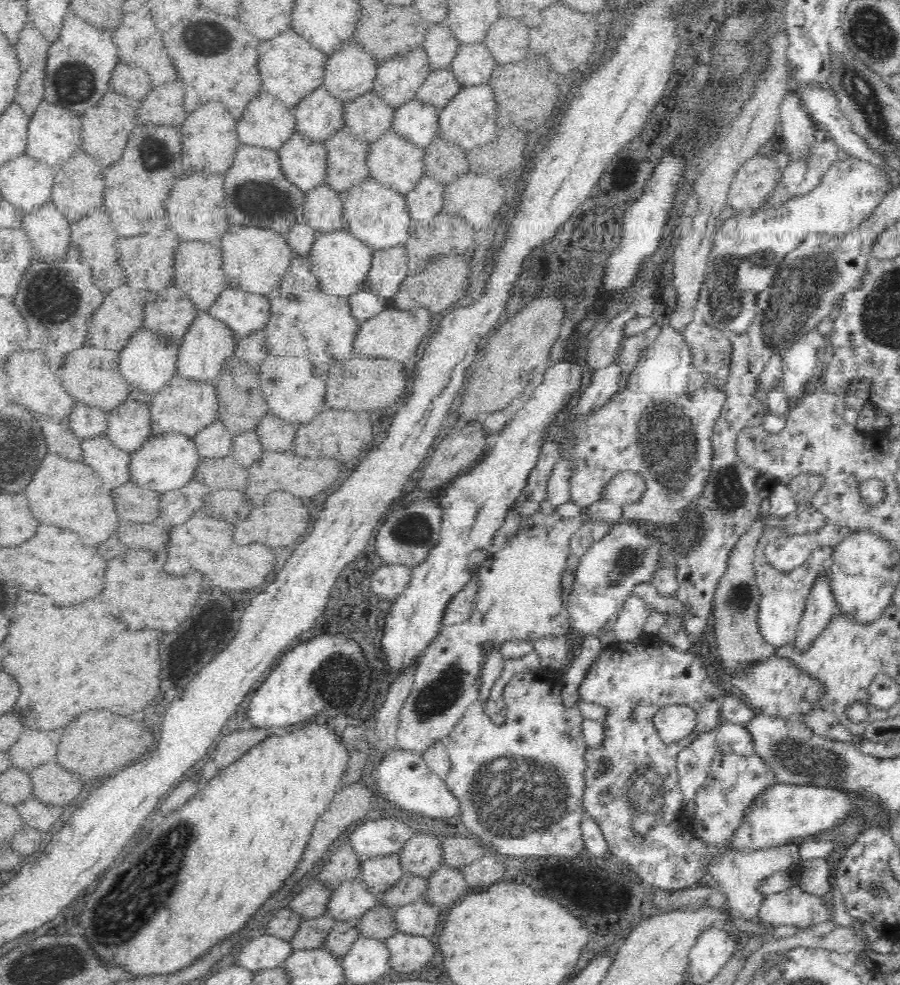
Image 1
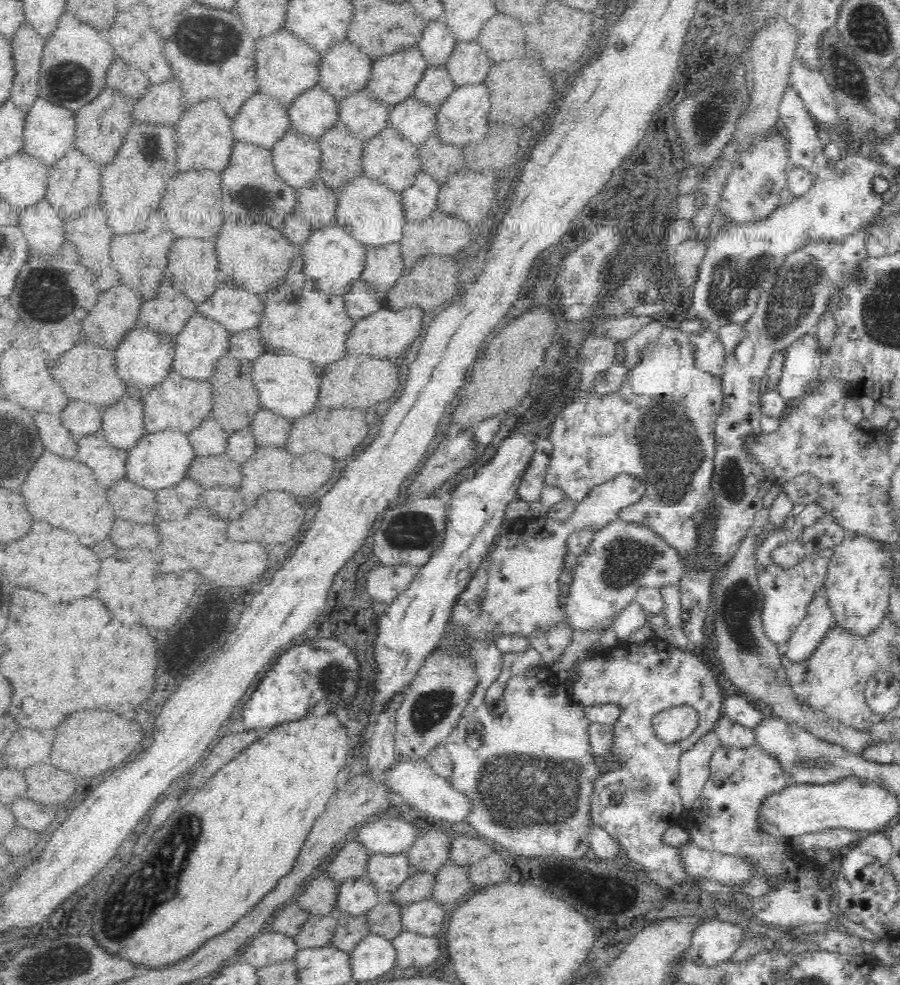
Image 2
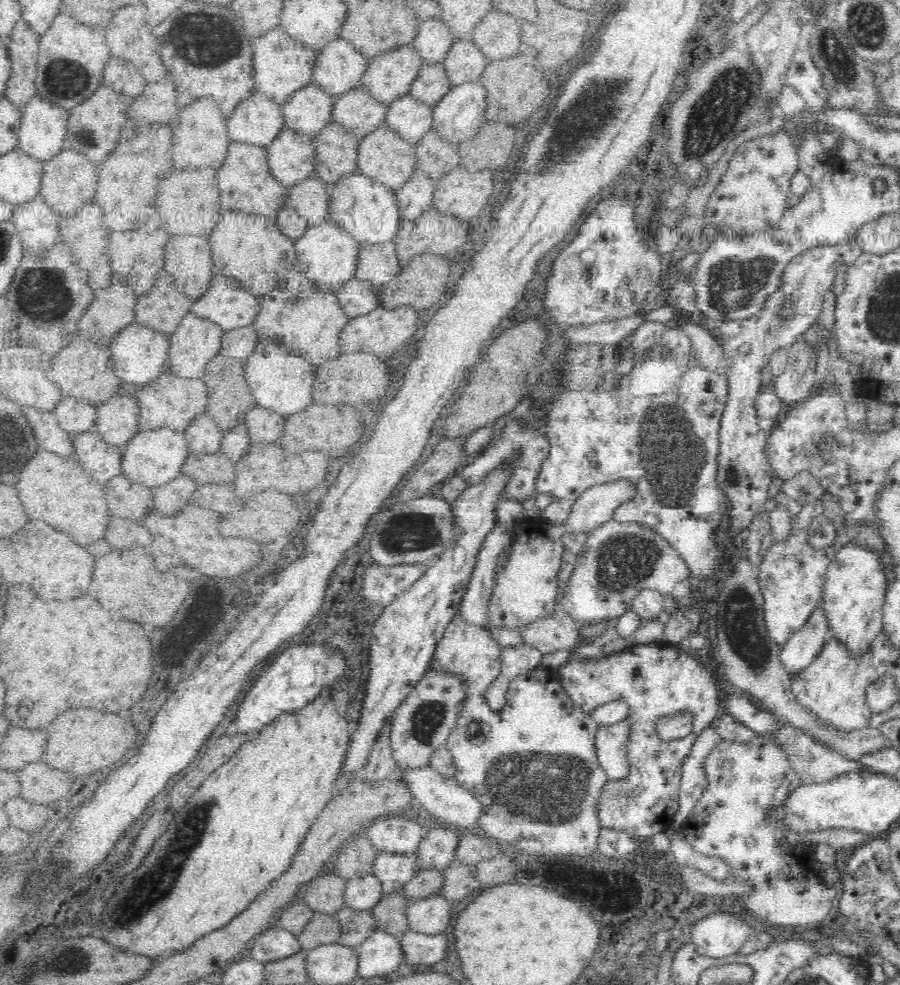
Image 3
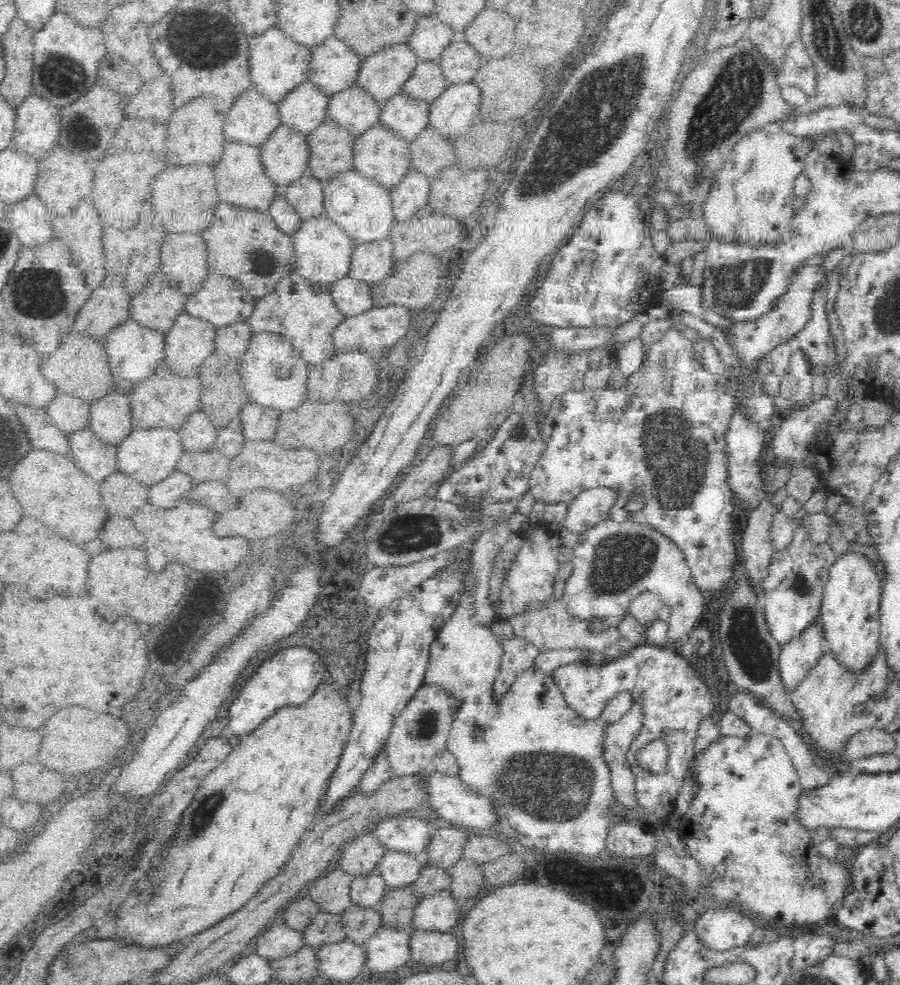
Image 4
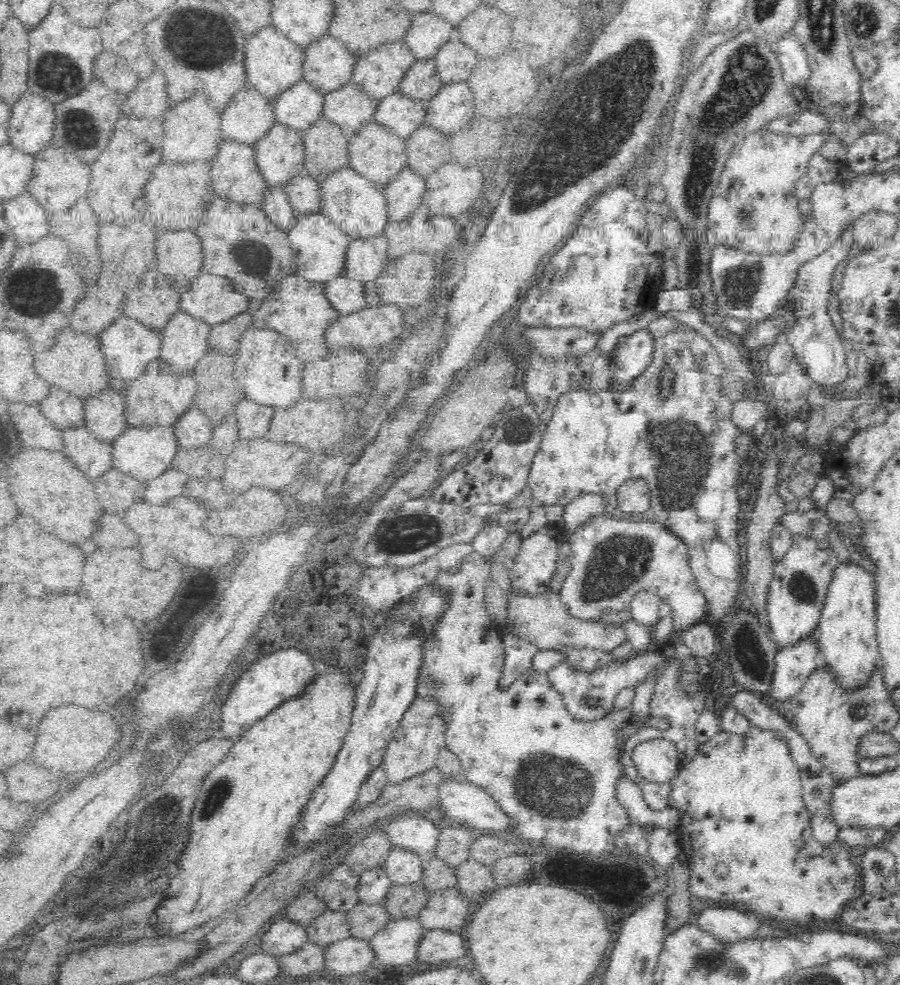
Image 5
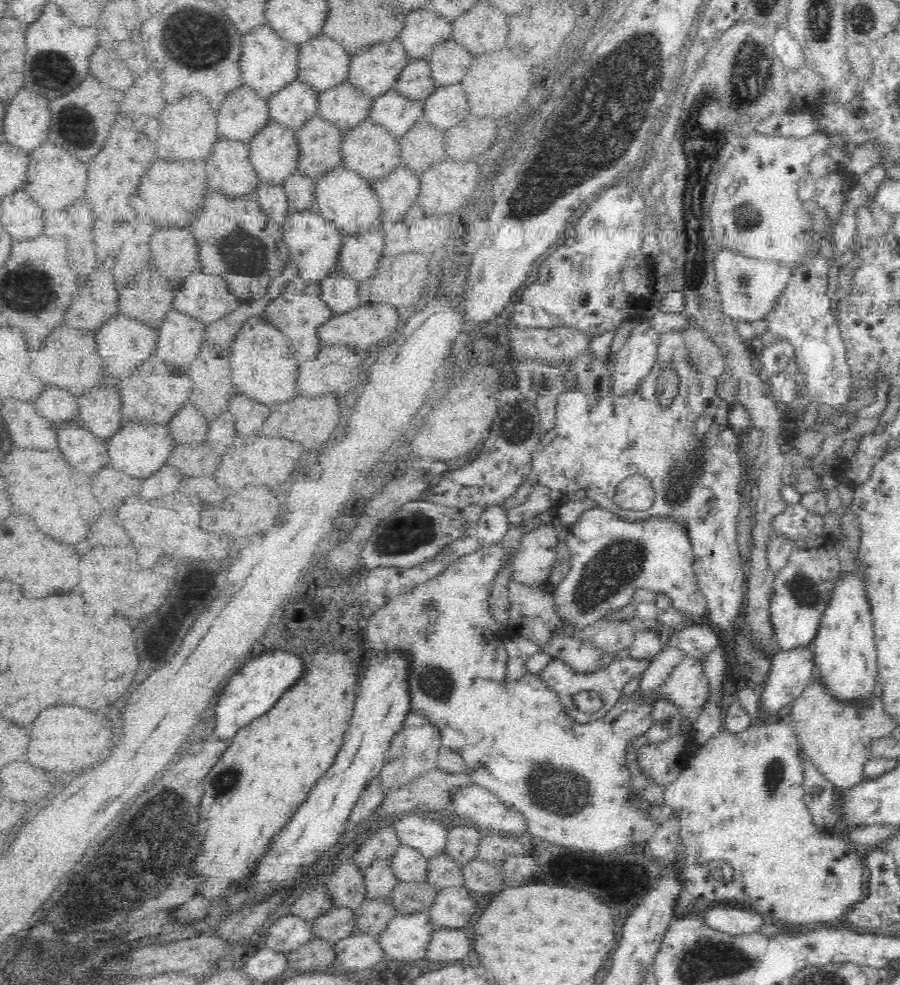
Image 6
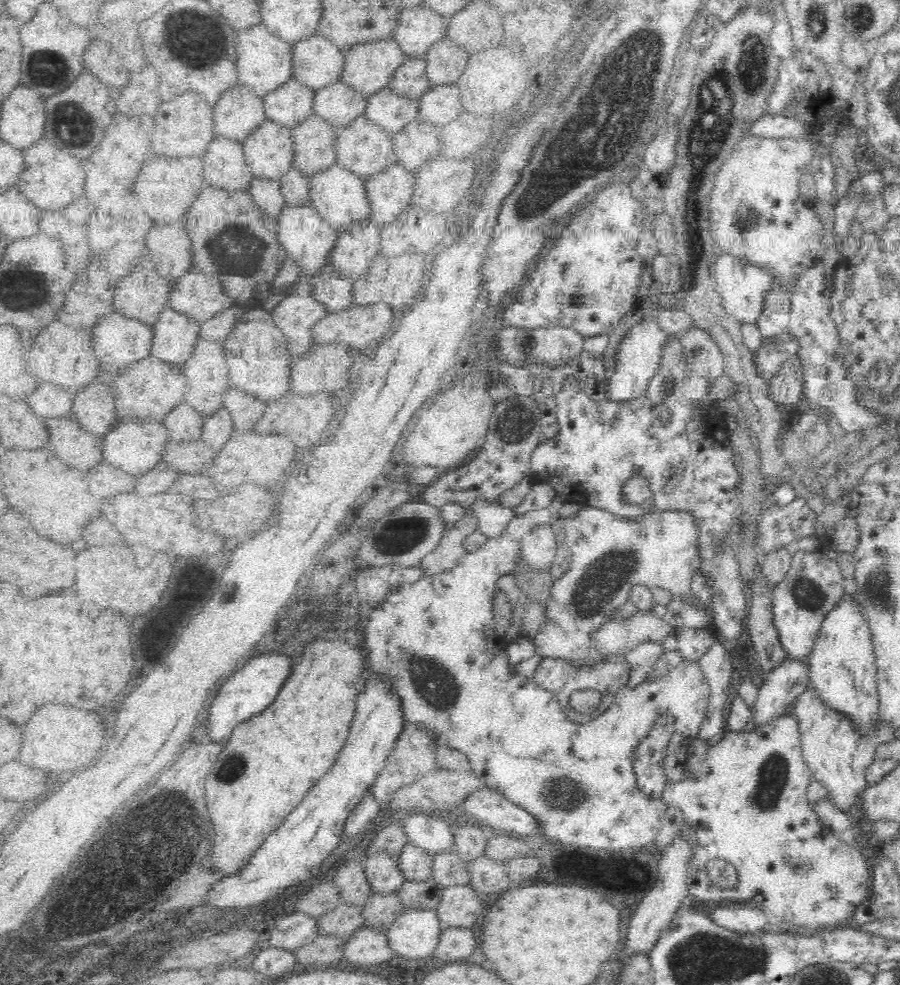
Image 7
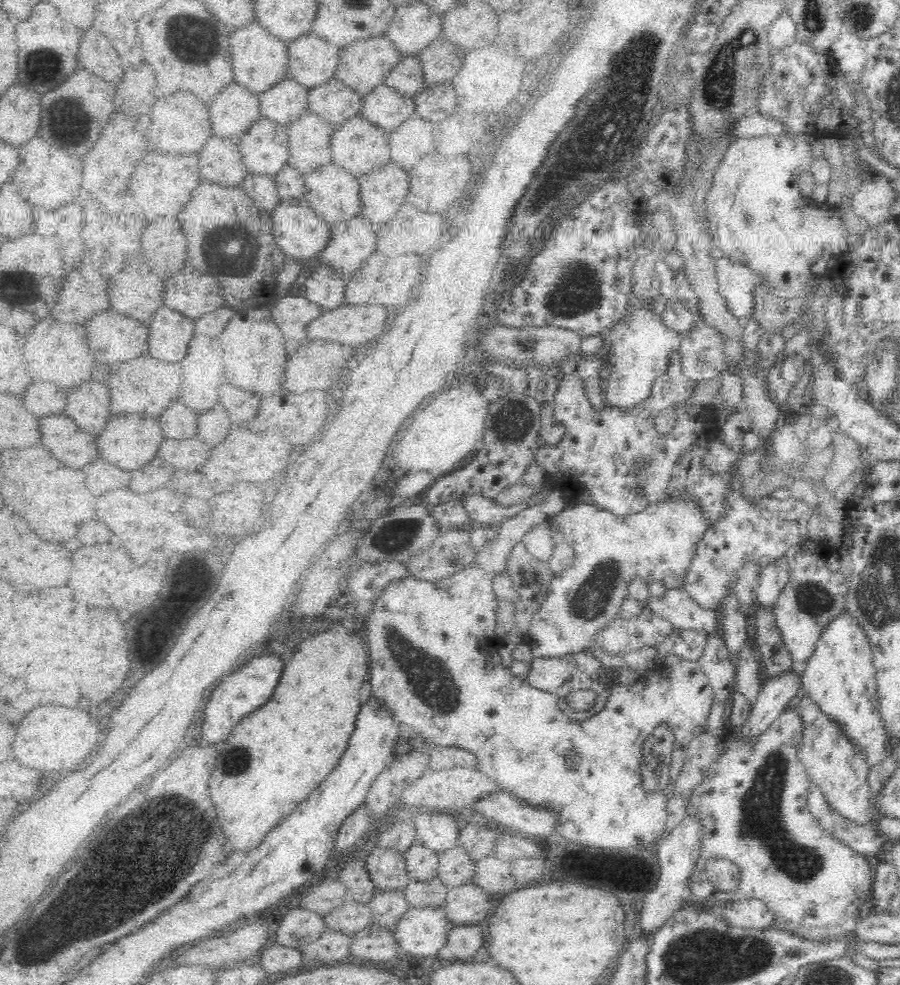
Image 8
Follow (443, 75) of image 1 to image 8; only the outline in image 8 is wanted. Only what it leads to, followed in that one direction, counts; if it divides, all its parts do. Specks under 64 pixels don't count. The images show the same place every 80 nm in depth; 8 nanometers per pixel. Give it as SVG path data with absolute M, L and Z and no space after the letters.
M402 55L400 60L385 74L384 84L395 88L401 95L413 97L424 84L418 58Z

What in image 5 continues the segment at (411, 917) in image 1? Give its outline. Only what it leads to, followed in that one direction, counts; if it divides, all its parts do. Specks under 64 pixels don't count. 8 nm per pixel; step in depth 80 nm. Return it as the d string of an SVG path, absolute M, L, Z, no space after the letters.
M440 886L432 890L419 916L426 930L446 929L447 931L466 926L466 920L470 918L466 902L462 900L457 886Z

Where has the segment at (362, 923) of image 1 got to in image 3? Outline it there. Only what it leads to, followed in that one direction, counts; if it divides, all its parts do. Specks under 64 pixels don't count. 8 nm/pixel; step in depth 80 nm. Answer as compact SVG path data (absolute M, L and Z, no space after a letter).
M402 890L384 894L376 903L373 913L376 917L377 929L383 929L402 937L411 928L408 926L407 911L411 900Z

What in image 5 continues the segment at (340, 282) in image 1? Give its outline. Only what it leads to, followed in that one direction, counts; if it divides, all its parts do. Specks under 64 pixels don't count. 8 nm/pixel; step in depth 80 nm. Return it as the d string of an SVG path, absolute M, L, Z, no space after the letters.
M320 212L301 215L296 213L291 227L286 231L290 248L294 251L294 271L298 277L314 284L324 284L332 277L341 276L350 237L336 224L332 224Z

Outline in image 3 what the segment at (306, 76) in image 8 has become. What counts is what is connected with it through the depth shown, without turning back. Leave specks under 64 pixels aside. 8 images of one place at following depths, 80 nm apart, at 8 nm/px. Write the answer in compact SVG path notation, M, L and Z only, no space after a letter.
M340 36L328 41L316 50L317 57L312 63L312 82L316 83L326 94L333 97L342 94L352 87L361 86L360 80L366 70L367 58L356 50L353 44Z

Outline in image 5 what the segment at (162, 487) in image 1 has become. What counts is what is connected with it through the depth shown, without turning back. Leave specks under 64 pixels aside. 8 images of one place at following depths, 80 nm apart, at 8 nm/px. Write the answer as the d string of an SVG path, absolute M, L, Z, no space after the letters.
M162 426L126 428L126 432L122 432L112 444L112 464L122 472L132 474L134 478L150 480L168 468L170 460L174 458L174 452L176 452L176 438L170 426L168 428Z

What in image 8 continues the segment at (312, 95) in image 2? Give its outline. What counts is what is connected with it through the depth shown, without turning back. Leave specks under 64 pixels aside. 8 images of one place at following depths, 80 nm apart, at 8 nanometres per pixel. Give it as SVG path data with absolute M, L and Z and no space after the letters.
M289 77L284 78L260 94L260 114L286 125L307 113L307 110L302 110L305 105L302 102L306 102L307 92L308 88L304 85Z

